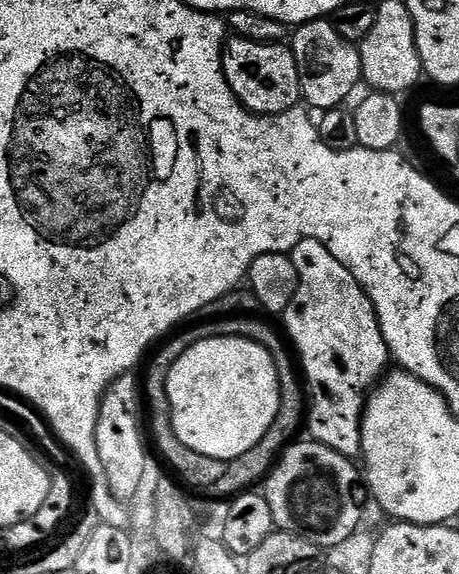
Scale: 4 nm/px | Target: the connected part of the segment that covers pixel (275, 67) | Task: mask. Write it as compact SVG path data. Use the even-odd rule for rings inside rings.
M228 39L223 45L223 73L233 90L233 94L244 104L248 112L257 116L276 116L300 103L299 71L295 55L286 43L262 44L252 40Z

